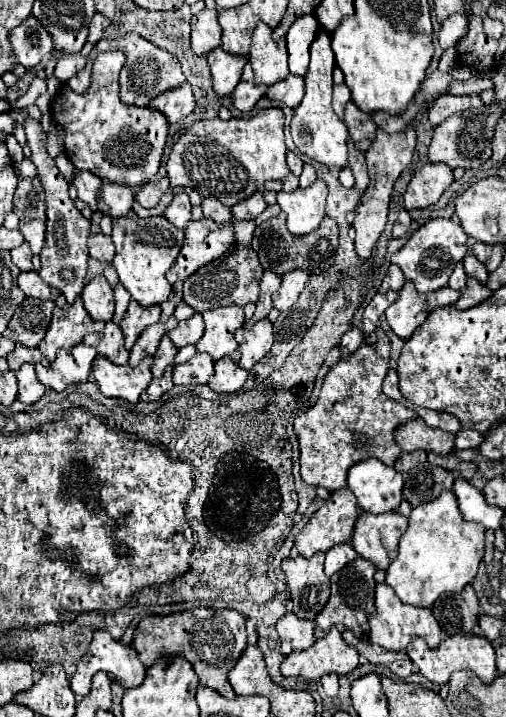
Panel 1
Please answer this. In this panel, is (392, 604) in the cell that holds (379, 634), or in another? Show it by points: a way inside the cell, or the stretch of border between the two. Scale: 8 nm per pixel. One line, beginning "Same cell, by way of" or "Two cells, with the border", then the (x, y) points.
Same cell, by way of (385, 615)

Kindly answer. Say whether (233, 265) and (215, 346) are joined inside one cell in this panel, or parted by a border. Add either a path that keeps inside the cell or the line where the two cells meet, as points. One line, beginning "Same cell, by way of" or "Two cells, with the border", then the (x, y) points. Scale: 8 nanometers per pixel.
Two cells, with the border (201, 314), (205, 311), (219, 307), (230, 307), (233, 305), (238, 305), (239, 307), (243, 308)

